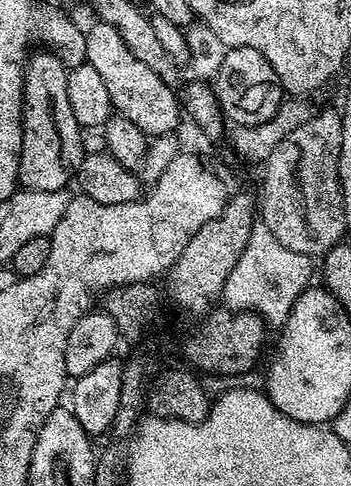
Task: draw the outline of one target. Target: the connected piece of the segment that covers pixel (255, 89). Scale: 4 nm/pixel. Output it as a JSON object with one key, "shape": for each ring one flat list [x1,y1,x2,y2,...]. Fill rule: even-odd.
{"shape":[[255,47,226,48,223,63,211,78,211,88,217,97,222,118,226,122,233,121,234,126,267,123,267,119,279,111,283,100,281,80,275,75,275,67,271,67]]}

